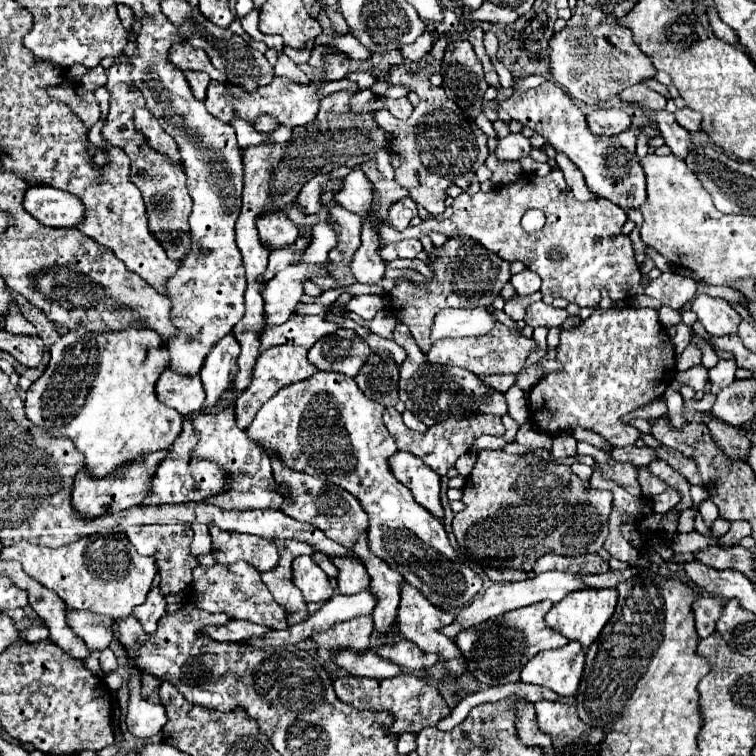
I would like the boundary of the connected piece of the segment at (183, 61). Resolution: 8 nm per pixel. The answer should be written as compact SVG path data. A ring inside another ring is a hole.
M178 42L178 44L174 44L174 48L170 48L170 62L182 70L202 70L212 80L226 82L226 74L218 72L210 64L210 58L206 56L206 52L192 48L188 42Z

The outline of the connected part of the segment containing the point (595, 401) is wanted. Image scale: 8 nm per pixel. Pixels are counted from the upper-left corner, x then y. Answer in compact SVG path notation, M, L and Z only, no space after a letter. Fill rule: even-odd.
M634 306L612 308L612 310L596 308L592 316L582 320L578 328L562 330L558 354L556 354L556 360L562 364L562 370L542 376L538 384L530 388L528 394L532 424L552 436L570 432L572 428L580 426L600 434L612 446L636 444L636 440L642 438L642 432L630 422L622 422L622 418L662 398L676 374L674 346L670 340L660 340L660 334L662 334L662 326L658 320L658 312L652 308L634 308Z

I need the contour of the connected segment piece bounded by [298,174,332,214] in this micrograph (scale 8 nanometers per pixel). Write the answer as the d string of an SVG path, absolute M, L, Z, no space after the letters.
M316 174L310 182L304 184L302 192L298 194L298 202L306 208L308 214L316 214L322 208L322 190L326 190L330 182L330 174Z

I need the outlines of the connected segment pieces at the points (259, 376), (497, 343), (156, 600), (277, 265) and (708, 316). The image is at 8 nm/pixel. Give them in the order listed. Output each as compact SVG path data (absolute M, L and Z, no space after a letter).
M282 344L282 346L266 348L266 350L258 356L250 386L248 386L246 392L242 392L242 396L236 398L236 402L234 402L236 424L238 424L242 430L250 426L250 422L252 422L252 418L256 416L258 408L260 408L270 396L274 396L282 386L292 384L292 382L306 380L306 378L310 378L314 372L318 372L318 368L314 368L314 366L310 364L306 352L308 352L308 350L302 348L302 346L288 346L288 344Z
M496 322L494 328L484 334L484 336L476 336L476 338L446 338L446 340L438 340L436 344L432 344L430 352L426 354L428 362L432 364L442 364L442 366L462 366L478 376L486 376L486 374L518 374L522 370L522 366L526 364L526 358L536 350L536 340L534 338L526 338L522 332L518 330L510 330L504 324Z
M154 586L150 592L148 592L148 598L144 604L140 604L138 608L134 608L134 616L142 622L144 630L148 634L152 634L156 630L156 622L160 620L160 616L164 614L166 610L166 596L162 596L160 588Z
M300 236L294 246L286 246L286 248L276 248L270 252L270 262L268 262L268 268L266 268L266 274L260 278L262 282L268 282L276 272L280 272L282 268L286 268L288 264L292 264L308 246L308 238L306 236Z
M698 292L692 300L692 312L698 314L698 322L706 328L706 332L714 336L736 334L740 316L724 298L712 298Z

